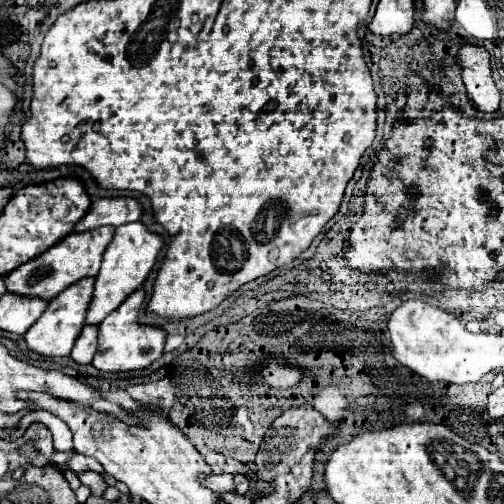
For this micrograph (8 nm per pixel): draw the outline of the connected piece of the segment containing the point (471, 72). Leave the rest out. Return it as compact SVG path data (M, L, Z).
M461 44L457 58L471 104L481 112L495 112L501 96L491 78L487 48L479 44Z

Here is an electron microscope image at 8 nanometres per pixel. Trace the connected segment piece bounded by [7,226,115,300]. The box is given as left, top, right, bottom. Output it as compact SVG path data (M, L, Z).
M99 226L97 230L87 230L87 232L73 232L51 250L39 254L31 262L25 262L23 266L15 268L11 274L7 274L7 292L21 294L21 296L39 296L39 298L55 298L61 290L67 286L75 284L81 278L95 276L101 266L101 256L109 242L113 240L115 228L113 226Z

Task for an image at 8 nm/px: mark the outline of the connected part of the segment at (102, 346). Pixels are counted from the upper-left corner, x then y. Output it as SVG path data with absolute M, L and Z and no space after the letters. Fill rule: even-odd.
M139 288L135 290L115 314L109 314L101 324L99 324L99 348L93 358L93 366L105 372L117 372L117 370L139 370L161 358L163 348L165 348L165 338L167 332L161 326L149 326L149 324L139 324L139 310L145 298L145 290Z

